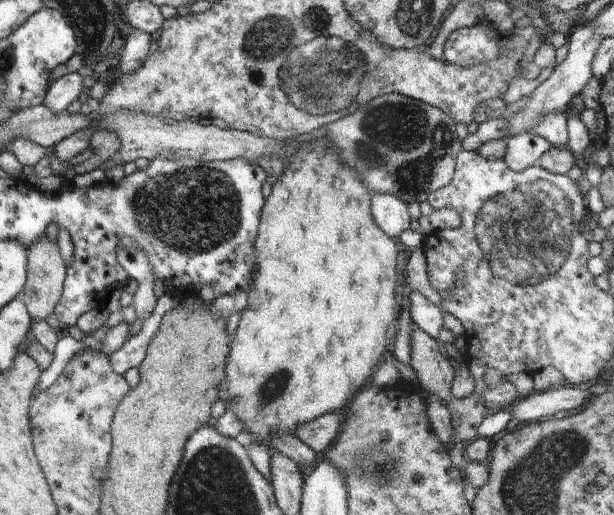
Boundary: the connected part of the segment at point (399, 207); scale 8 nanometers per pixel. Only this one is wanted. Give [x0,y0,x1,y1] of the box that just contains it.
[370,194,410,239]

